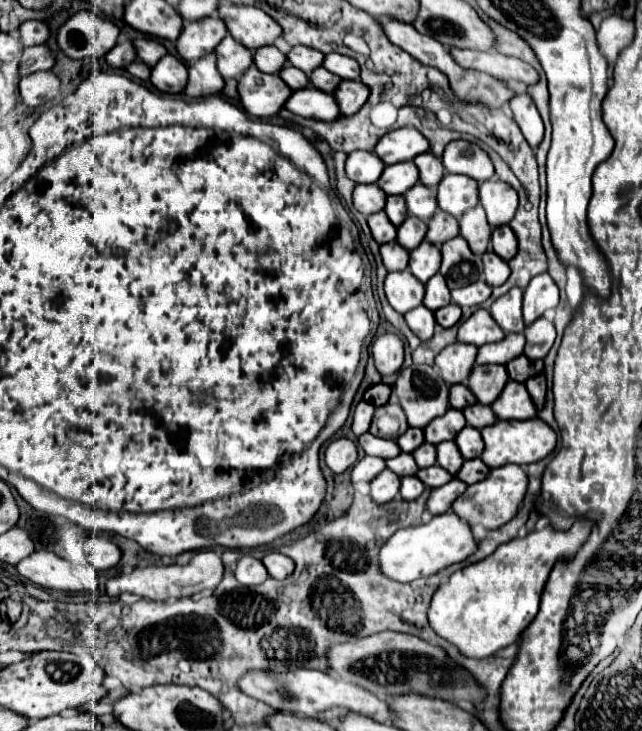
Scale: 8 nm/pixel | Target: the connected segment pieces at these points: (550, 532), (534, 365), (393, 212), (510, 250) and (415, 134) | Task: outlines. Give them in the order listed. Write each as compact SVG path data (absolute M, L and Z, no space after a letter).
M577 521L571 531L545 527L543 531L503 543L489 557L455 571L439 585L431 599L431 607L427 611L429 627L469 659L491 657L499 649L515 643L539 611L541 591L551 567L559 557L577 553L583 539L587 539L589 529L591 527L581 521Z
M519 355L519 357L511 359L511 363L507 363L505 367L507 367L507 373L509 373L509 377L511 377L513 381L523 383L523 381L527 381L529 377L537 375L539 371L543 371L543 361L531 361L531 359L527 359L525 355Z
M387 197L387 205L385 205L385 213L389 217L389 221L399 227L403 223L403 219L407 217L407 207L405 207L405 199L403 197Z
M503 225L499 229L493 229L493 235L491 235L491 245L493 245L493 251L509 261L515 253L517 253L517 237L515 233L511 231L509 225Z
M403 127L403 129L389 131L375 145L375 153L379 155L379 159L385 165L411 161L415 155L425 153L427 149L429 149L427 139L413 127Z

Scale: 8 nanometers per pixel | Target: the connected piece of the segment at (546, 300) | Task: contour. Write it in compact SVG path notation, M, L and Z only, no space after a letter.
M547 273L531 279L527 289L523 291L523 319L525 319L525 325L539 319L547 309L557 307L557 303L559 303L559 289Z

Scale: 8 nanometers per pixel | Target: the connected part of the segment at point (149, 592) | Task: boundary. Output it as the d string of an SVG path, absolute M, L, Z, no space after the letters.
M197 551L187 565L147 565L135 567L129 575L121 575L117 579L107 581L107 593L119 595L121 591L135 593L143 599L151 601L165 601L169 597L189 597L205 589L215 589L223 577L223 563L215 551Z

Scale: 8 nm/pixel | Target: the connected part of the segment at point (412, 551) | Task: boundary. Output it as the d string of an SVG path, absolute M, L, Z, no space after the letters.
M447 511L443 515L433 517L425 525L407 527L393 533L379 551L379 571L383 571L387 579L395 579L397 583L411 583L415 579L435 575L441 569L467 559L475 549L477 543L471 535L469 525L461 521L455 513Z

